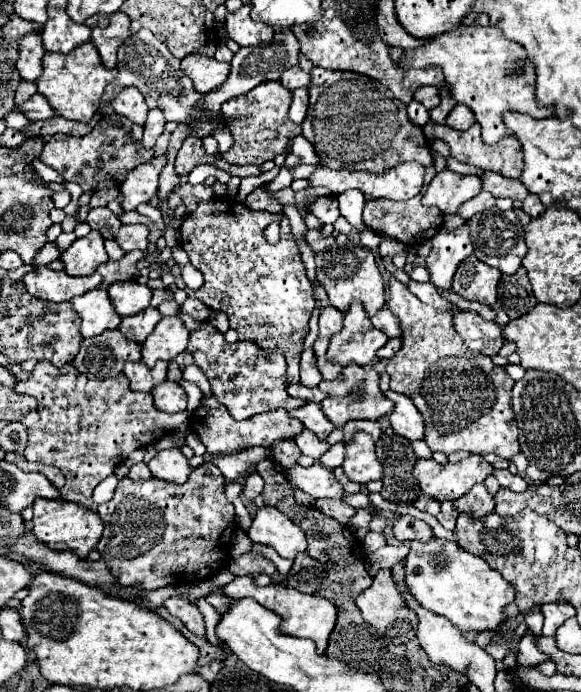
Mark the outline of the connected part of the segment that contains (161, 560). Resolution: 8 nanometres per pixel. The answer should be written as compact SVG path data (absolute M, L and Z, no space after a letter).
M211 461L195 467L183 485L155 477L147 481L121 479L113 499L97 507L105 523L97 551L121 585L139 585L151 591L173 583L201 581L217 573L229 557L227 549L237 529L235 511L223 487L223 475Z

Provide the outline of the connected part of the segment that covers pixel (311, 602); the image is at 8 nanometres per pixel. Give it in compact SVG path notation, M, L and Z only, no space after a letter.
M251 575L235 577L231 583L227 583L223 587L223 593L231 599L253 597L257 603L271 609L273 613L277 613L283 619L283 633L313 639L317 643L317 653L319 655L325 653L329 635L331 635L331 631L335 629L335 623L337 623L337 607L329 599L325 599L321 595L307 595L307 593L301 593L301 591L295 591L295 589L289 589L289 587L283 587L283 585L257 587L257 585L253 585Z

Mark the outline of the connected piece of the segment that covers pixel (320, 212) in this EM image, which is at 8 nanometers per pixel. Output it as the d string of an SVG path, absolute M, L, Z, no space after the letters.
M335 195L317 197L309 205L309 213L315 215L321 223L335 223L337 217L339 217L339 207L337 207L337 201L335 201Z

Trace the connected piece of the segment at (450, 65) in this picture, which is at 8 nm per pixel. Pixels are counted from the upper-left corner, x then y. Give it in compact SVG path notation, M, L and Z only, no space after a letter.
M459 25L457 29L435 37L427 45L421 45L417 49L409 49L399 65L409 65L409 67L433 65L433 67L439 67L443 71L445 83L451 89L457 103L467 105L475 113L477 123L483 127L483 141L487 145L495 145L501 139L509 137L507 127L503 123L503 113L507 113L507 111L529 113L531 117L551 117L553 115L551 107L539 107L537 105L537 99L535 99L535 71L533 71L533 65L527 61L527 53L525 53L523 45L507 39L493 25L489 25L489 27L483 27L483 25Z

